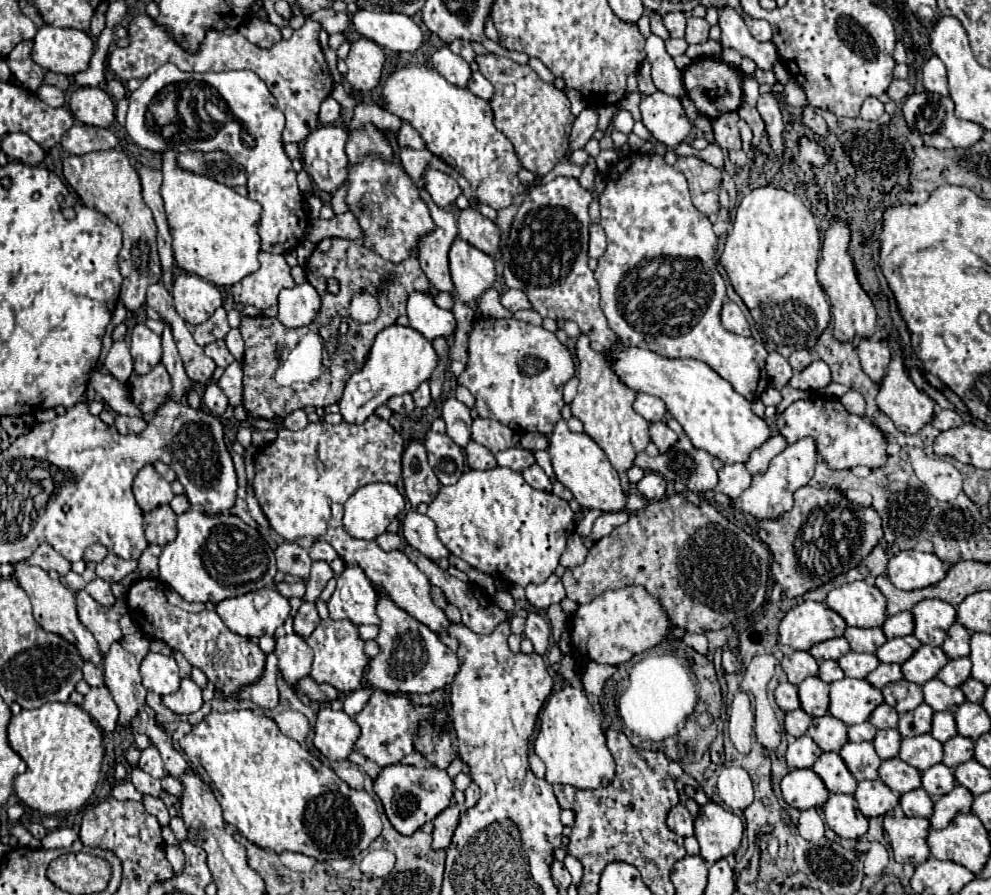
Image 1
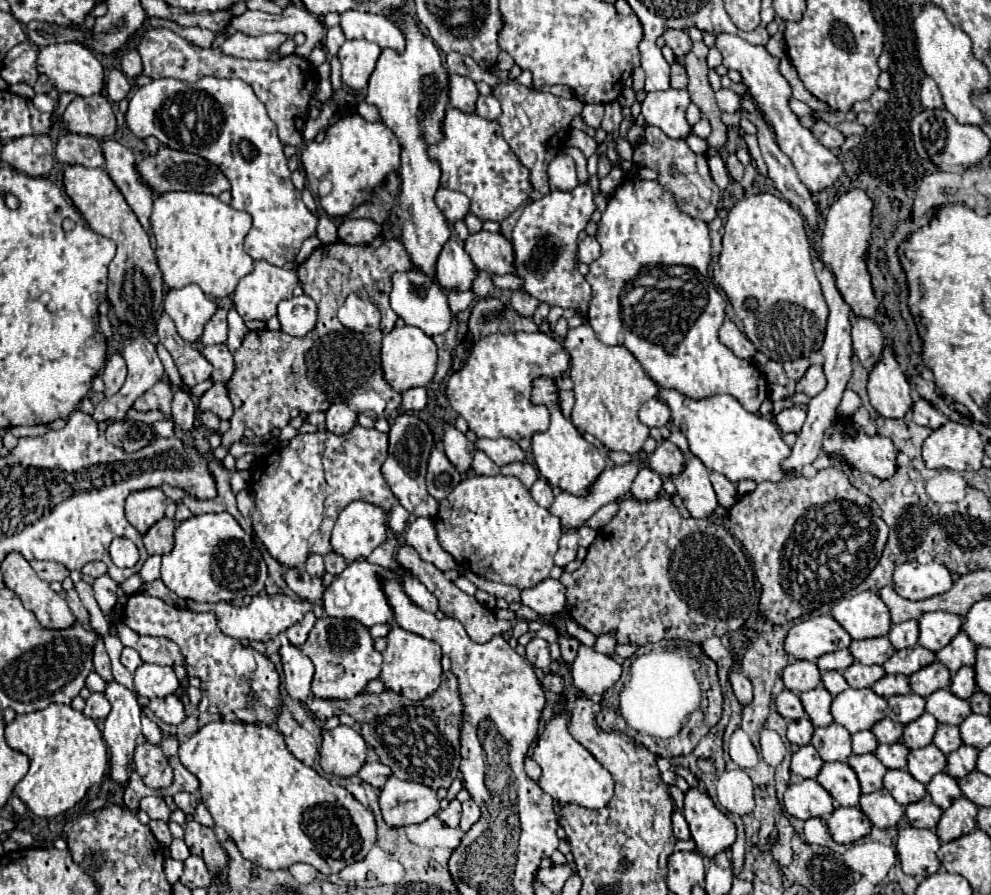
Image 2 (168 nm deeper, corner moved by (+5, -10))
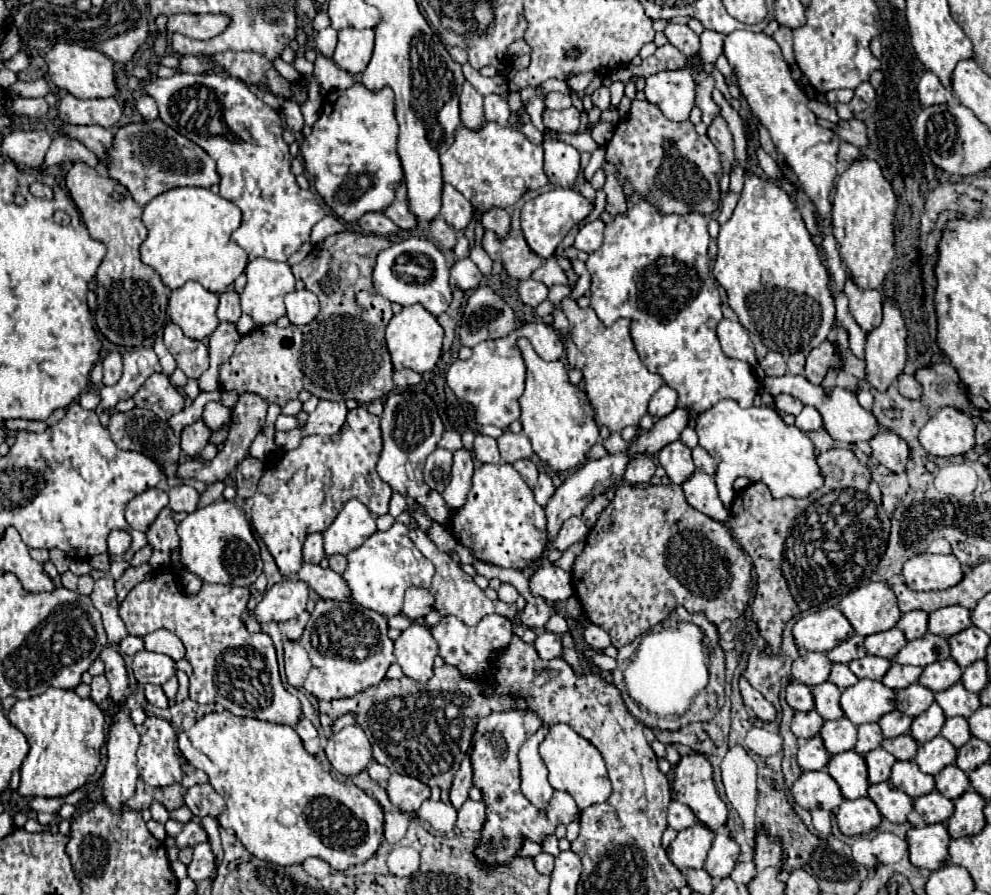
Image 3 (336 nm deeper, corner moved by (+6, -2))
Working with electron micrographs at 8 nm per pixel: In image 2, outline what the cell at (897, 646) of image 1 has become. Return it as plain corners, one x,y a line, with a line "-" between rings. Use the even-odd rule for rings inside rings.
916,644
912,648
894,652
894,656
888,658
882,664
882,668
886,670
886,674
904,674
904,676
910,676
910,674
918,672
920,668
928,666
934,660
936,660
936,656
932,652
928,652
926,648
920,648
920,644

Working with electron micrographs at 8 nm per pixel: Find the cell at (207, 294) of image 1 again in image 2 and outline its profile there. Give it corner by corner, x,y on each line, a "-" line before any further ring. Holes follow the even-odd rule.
190,284
168,292
164,296
164,310
174,320
178,334
186,342
196,342
204,324
216,312
216,304
196,284

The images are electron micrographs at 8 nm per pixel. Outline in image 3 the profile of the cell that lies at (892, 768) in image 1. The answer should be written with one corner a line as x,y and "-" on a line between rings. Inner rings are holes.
897,762
891,772
891,782
911,798
919,798
935,790
935,778
923,774
915,762

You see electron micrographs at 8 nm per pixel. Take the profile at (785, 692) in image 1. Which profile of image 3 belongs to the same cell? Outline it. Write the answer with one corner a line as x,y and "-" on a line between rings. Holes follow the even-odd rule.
791,682
787,686
787,702
793,710
799,710
799,712
809,712
815,708
811,688
801,684
801,682

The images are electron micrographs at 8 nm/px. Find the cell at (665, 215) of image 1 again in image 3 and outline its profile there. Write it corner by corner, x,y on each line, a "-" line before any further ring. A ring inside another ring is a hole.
631,196
627,200
629,210
613,216
613,222
605,226
603,246
591,252
585,262
591,272
591,308
607,326
619,318
633,320
631,336
641,362
649,372
661,374
665,384
677,390
681,408
687,408
691,414
701,414
725,398
735,400
741,408
753,406
759,382
751,366
747,362
727,358
721,352
715,332
723,314
721,298
709,272
707,220
701,214
659,214
655,206
643,202
639,196

